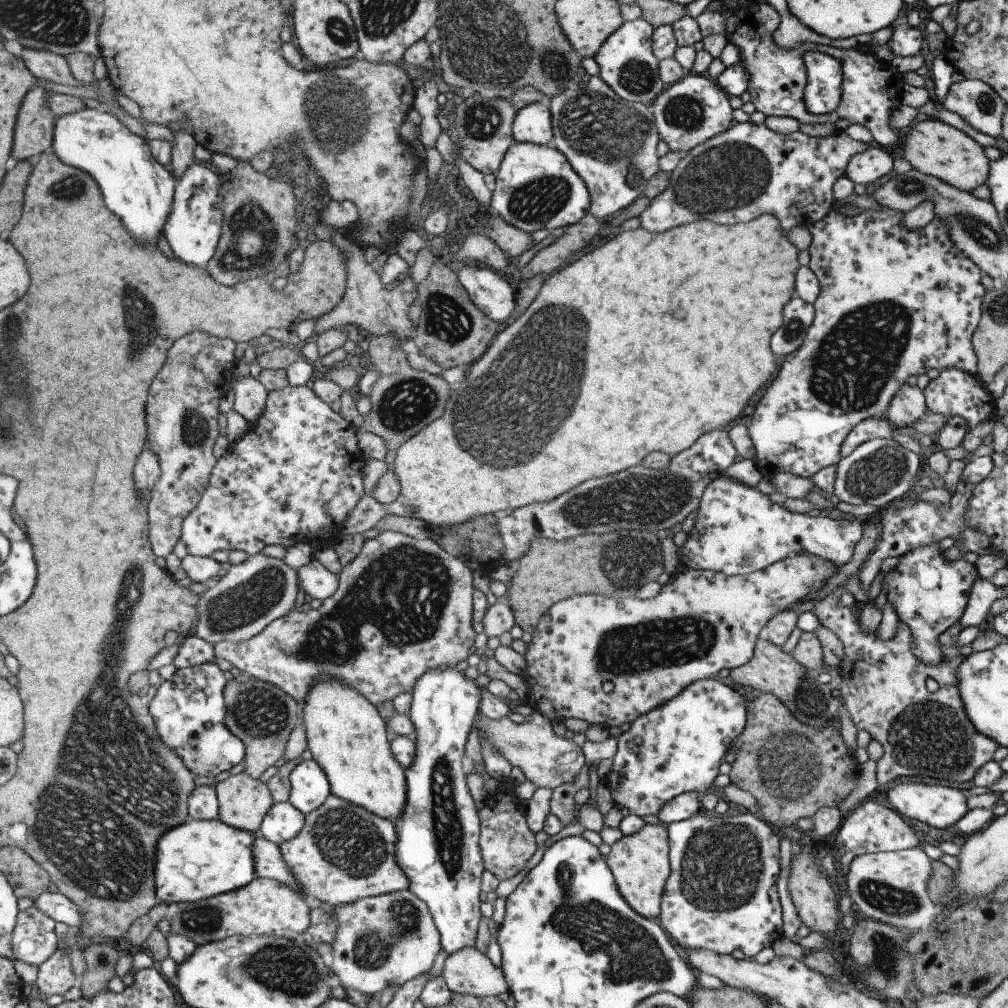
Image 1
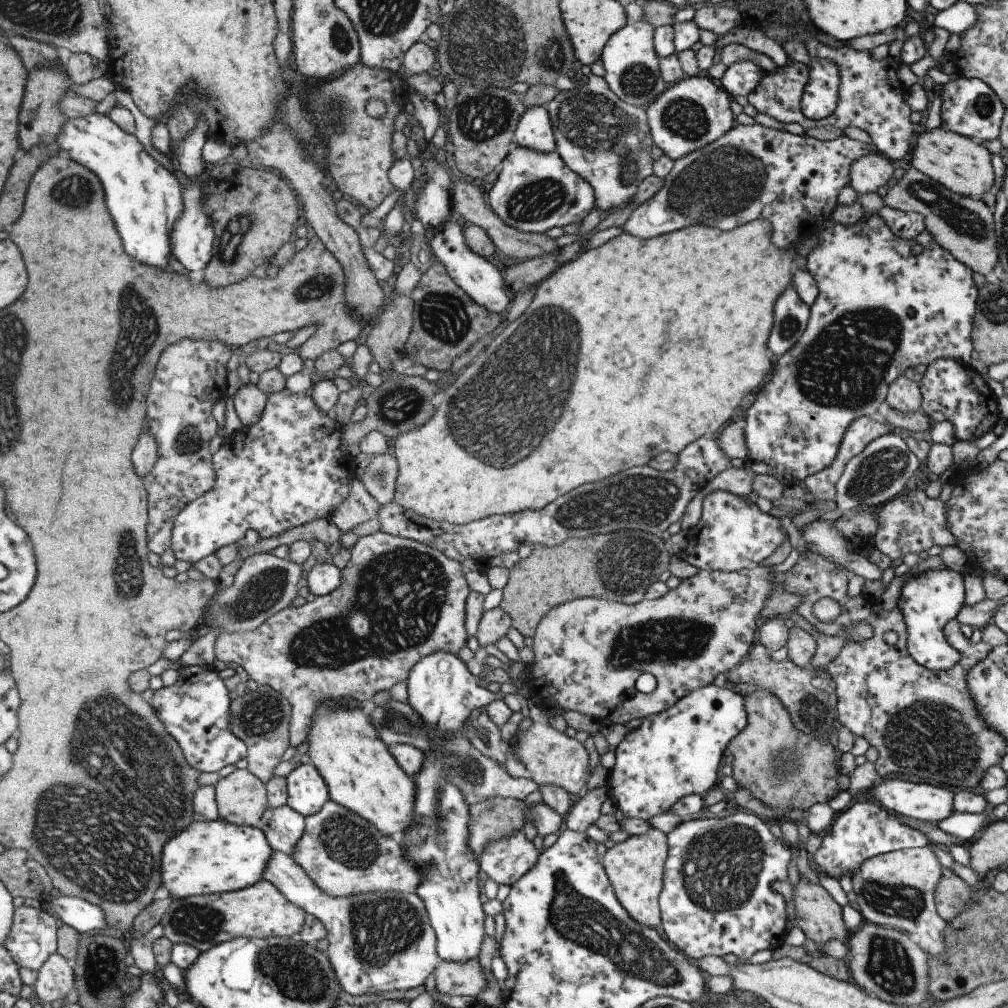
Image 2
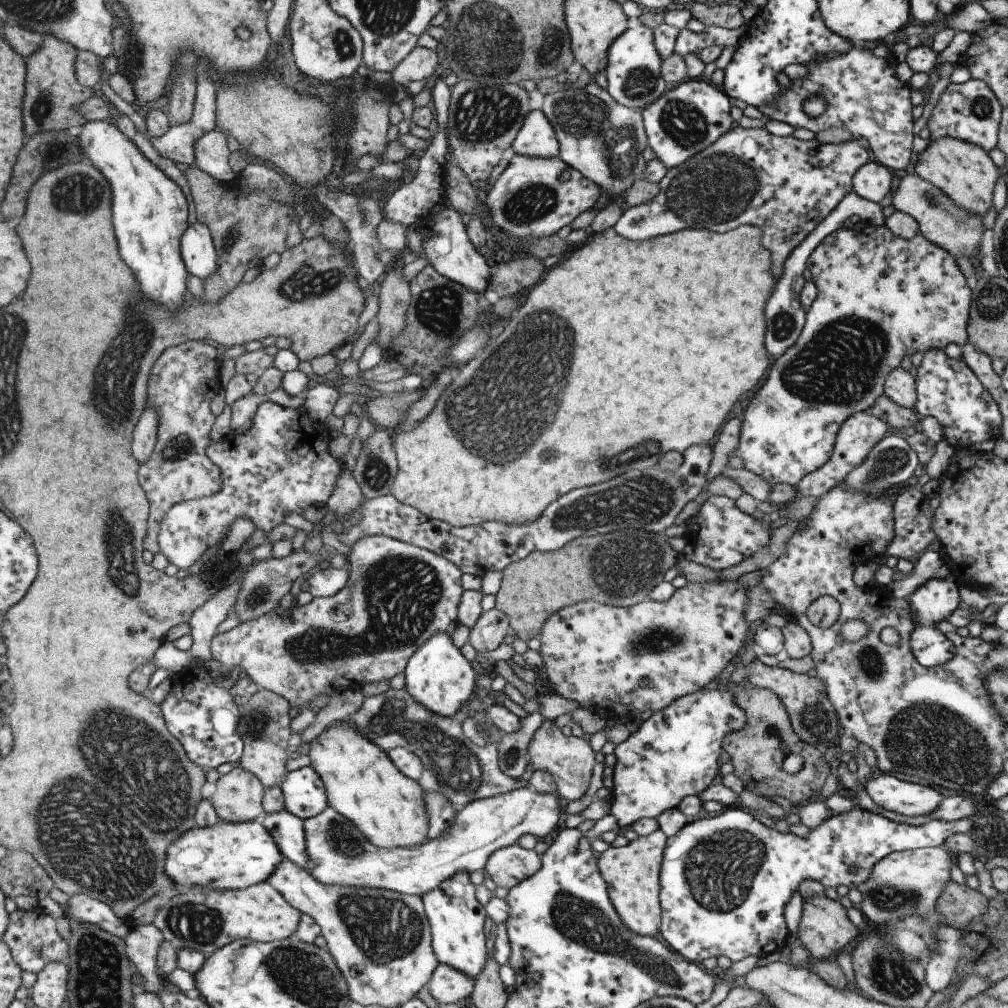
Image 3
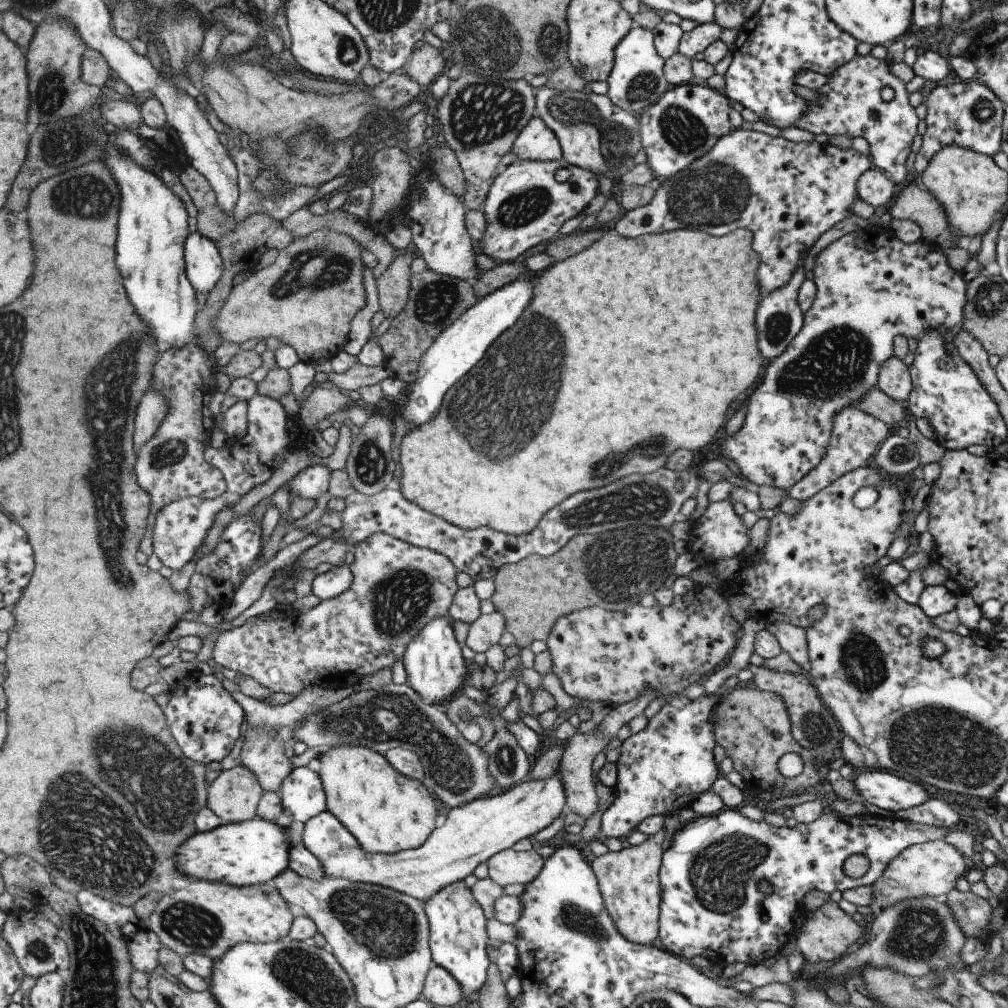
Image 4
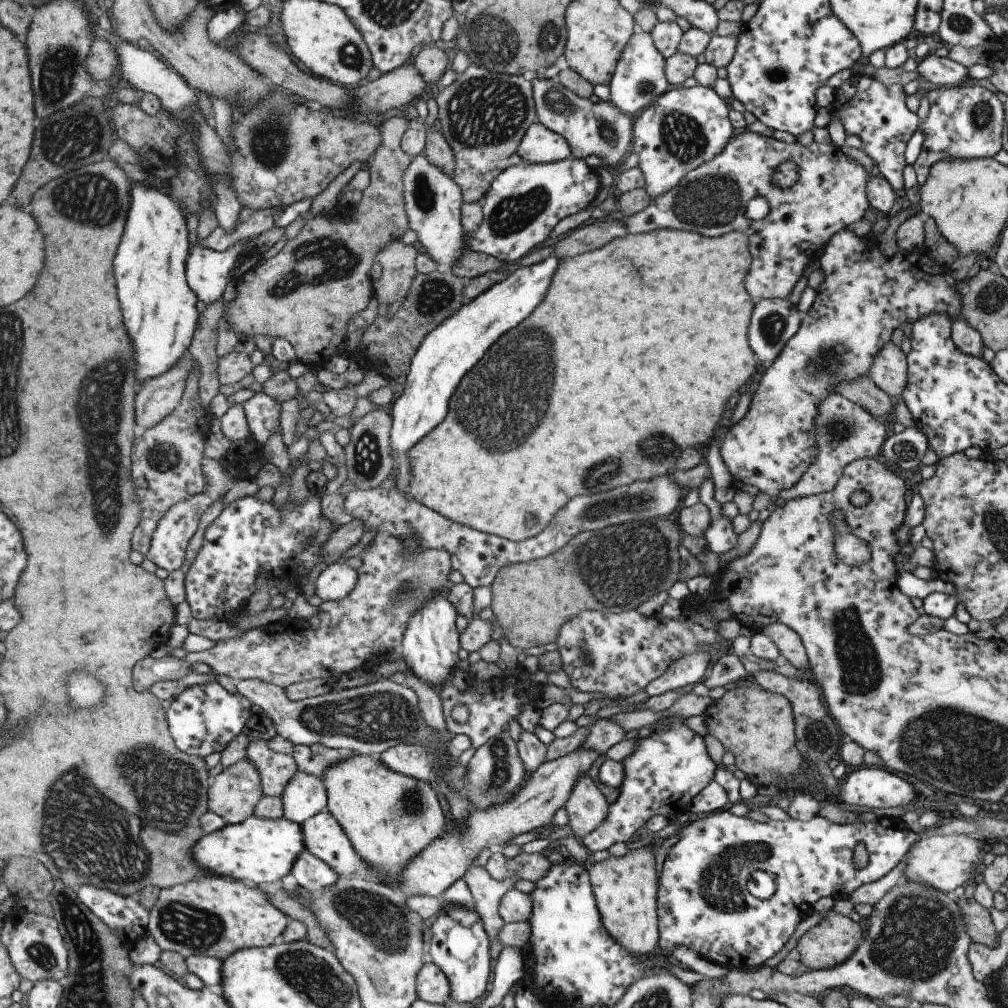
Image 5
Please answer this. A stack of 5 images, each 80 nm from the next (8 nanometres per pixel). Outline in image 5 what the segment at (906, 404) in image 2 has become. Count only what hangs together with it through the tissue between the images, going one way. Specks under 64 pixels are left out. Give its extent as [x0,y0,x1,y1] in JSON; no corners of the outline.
[868,342,906,400]

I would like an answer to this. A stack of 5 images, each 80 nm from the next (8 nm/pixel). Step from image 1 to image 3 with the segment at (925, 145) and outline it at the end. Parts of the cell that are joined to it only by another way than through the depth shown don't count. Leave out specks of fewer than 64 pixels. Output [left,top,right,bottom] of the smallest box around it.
[913,137,1001,217]

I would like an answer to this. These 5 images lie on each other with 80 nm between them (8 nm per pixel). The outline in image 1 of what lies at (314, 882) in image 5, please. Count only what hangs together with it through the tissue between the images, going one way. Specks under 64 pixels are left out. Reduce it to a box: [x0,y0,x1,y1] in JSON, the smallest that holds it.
[257,800,306,846]

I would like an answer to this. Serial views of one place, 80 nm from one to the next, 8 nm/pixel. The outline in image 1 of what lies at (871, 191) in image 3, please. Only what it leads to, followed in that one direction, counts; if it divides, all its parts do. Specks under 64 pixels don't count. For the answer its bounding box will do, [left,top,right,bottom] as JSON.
[844,143,892,184]

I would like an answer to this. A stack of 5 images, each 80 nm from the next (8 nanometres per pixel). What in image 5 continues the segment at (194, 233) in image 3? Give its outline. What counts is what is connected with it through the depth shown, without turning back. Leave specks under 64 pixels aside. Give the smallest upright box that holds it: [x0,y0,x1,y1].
[186,236,253,306]

